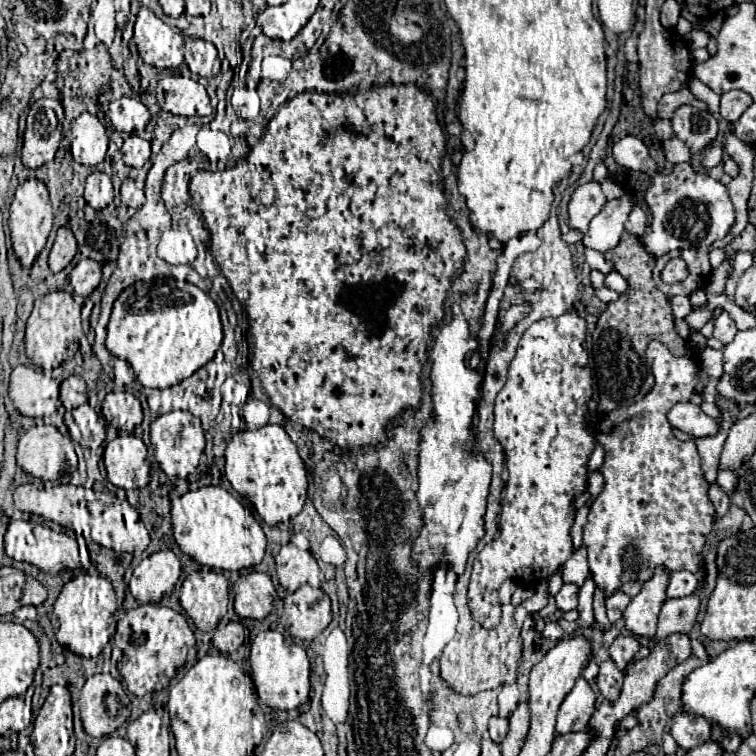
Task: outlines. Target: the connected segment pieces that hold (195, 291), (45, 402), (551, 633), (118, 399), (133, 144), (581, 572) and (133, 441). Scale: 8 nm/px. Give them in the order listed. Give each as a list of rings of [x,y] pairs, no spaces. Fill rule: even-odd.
[[[155,278],[147,284],[135,282],[131,288],[125,288],[113,304],[107,326],[107,350],[127,360],[145,388],[169,388],[179,384],[213,360],[221,348],[221,318],[213,318],[213,334],[203,334],[203,308],[203,290],[189,282],[175,278]]]
[[[15,366],[11,372],[11,386],[9,386],[9,398],[13,400],[15,408],[23,416],[49,416],[59,408],[59,384],[53,380],[51,371],[29,368],[29,366]]]
[[[547,622],[547,624],[545,624],[545,630],[543,630],[543,636],[545,636],[547,640],[557,642],[557,640],[565,638],[565,630],[563,630],[557,622]]]
[[[124,391],[109,393],[102,402],[101,413],[109,425],[128,432],[133,432],[143,420],[140,401]]]
[[[129,136],[125,142],[123,142],[123,162],[127,166],[135,166],[135,168],[141,168],[149,156],[151,156],[151,146],[145,138],[139,138],[139,136]]]
[[[579,548],[577,552],[573,552],[571,560],[565,562],[563,566],[563,582],[567,584],[575,584],[575,586],[583,586],[585,578],[589,576],[589,568],[587,568],[587,550]]]
[[[120,432],[115,440],[111,440],[105,446],[103,462],[109,482],[117,488],[143,488],[151,480],[147,448],[134,434]]]

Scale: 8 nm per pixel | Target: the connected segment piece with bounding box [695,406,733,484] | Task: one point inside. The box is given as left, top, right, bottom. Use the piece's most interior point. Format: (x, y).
(709, 449)

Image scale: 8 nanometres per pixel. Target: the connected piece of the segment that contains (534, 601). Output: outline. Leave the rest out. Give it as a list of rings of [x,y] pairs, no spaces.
[[[551,578],[543,580],[543,582],[537,586],[535,594],[533,594],[531,598],[527,598],[527,600],[521,604],[521,606],[527,610],[527,614],[535,614],[535,612],[539,612],[541,608],[547,606],[547,588],[549,588],[549,580],[551,580]]]

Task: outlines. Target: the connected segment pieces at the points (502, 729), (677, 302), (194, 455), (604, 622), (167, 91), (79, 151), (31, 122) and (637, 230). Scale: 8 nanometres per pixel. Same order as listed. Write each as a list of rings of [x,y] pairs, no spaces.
[[[497,716],[489,720],[489,736],[491,736],[491,740],[493,740],[495,744],[501,744],[501,742],[505,740],[507,732],[509,732],[509,724],[507,724],[507,720],[497,718]]]
[[[675,296],[675,298],[671,298],[671,306],[673,306],[675,318],[685,318],[691,312],[691,304],[689,304],[687,296]]]
[[[175,410],[151,422],[151,444],[155,450],[155,458],[167,476],[187,478],[199,466],[199,458],[205,450],[205,434],[199,418],[195,418],[187,410]]]
[[[597,588],[597,592],[595,592],[593,612],[595,612],[595,620],[597,620],[597,624],[601,624],[601,626],[603,626],[603,632],[607,632],[609,626],[611,626],[611,622],[609,622],[607,616],[605,616],[605,598],[603,598],[603,592],[601,592],[599,588]]]
[[[167,76],[157,84],[157,102],[177,116],[209,116],[213,112],[205,88],[187,76]]]
[[[83,112],[71,126],[71,154],[79,164],[95,166],[101,162],[101,154],[107,152],[107,130],[97,116]]]
[[[41,98],[29,108],[21,150],[21,160],[25,168],[37,170],[55,158],[55,152],[63,138],[61,120],[55,108],[59,108],[59,102],[49,98]]]
[[[635,202],[633,208],[631,208],[631,212],[629,212],[629,218],[625,222],[625,230],[631,232],[631,234],[643,234],[645,226],[647,226],[647,216],[641,210],[641,206]]]

